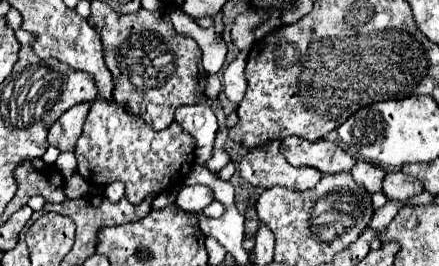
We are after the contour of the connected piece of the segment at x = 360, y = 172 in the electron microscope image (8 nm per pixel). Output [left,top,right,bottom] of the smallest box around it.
[350,161,384,193]

